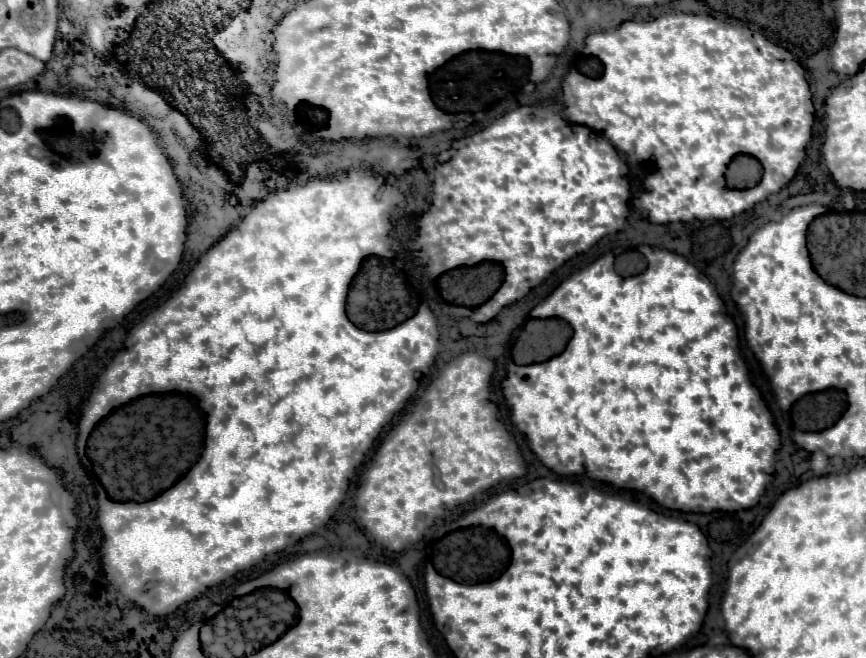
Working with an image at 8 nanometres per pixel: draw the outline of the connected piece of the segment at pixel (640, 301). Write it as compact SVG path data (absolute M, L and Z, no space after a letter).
M646 248L632 254L608 252L606 256L598 258L594 264L586 266L584 270L572 274L564 280L542 304L531 310L532 318L562 318L574 328L574 336L568 348L546 362L525 366L516 365L514 362L507 364L508 378L502 382L502 390L506 402L512 408L512 422L516 428L528 438L530 448L536 456L558 474L584 474L594 480L602 480L626 490L638 490L654 498L658 504L682 510L682 512L738 512L758 504L760 496L766 490L766 484L772 482L774 470L774 456L780 450L780 434L774 424L774 416L766 406L766 400L758 392L758 388L750 382L746 362L738 350L738 332L736 324L726 314L726 306L716 292L716 286L686 258L680 254L662 250L662 248Z

